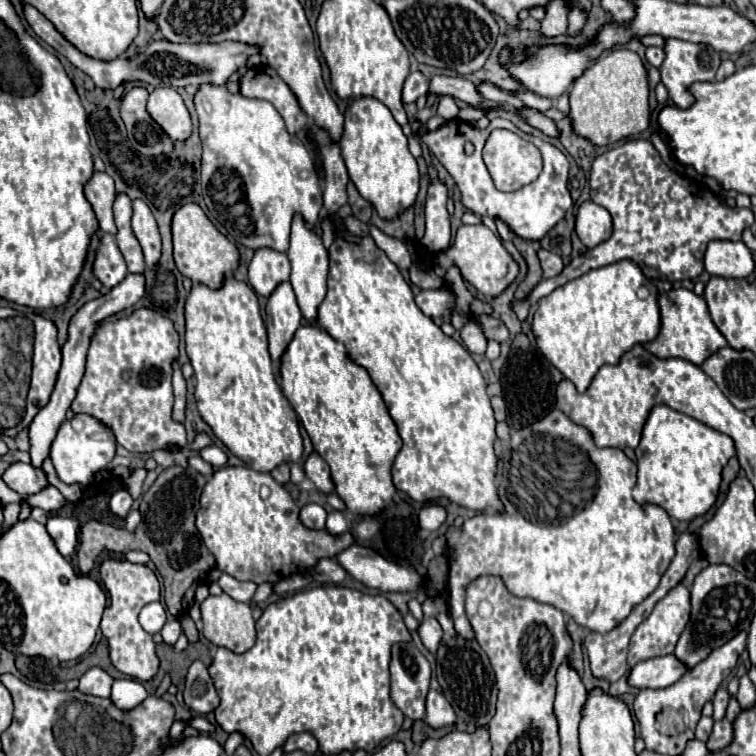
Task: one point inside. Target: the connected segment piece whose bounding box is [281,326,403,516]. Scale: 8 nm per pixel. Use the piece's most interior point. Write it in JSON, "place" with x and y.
{"place":[343,413]}

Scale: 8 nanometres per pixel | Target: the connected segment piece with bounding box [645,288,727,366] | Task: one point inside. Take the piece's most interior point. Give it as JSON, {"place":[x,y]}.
{"place":[687,331]}

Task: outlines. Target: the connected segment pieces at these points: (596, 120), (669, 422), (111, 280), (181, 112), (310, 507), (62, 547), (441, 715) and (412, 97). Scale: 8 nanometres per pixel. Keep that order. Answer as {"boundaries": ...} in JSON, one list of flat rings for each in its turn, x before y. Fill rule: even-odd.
{"boundaries":[[[613,50,591,64,569,92,573,132,593,146,607,146,649,128,649,86,643,60,631,50]],[[655,406,645,422,643,436,635,448,637,484,633,498,637,504,657,504,671,518,693,520,703,516,717,500,721,470,735,454,733,440,699,420,669,406]],[[111,234,101,236,101,244,99,244,99,250,95,256,93,270,95,270,95,276,107,288,117,286,127,276,127,264,115,242,115,236,111,236]],[[171,86,155,88,149,94,147,112,163,128,163,132,167,132,167,136,173,142,187,140,191,136,191,118,183,104,183,98,175,88]],[[307,504,307,506,301,508,301,522,307,528,315,528,315,530,323,528,325,518,327,518,327,512,319,504]],[[49,516,47,520,47,532,53,538,57,550,65,556,71,558,75,554,75,546,77,546,77,520,73,518,63,518,63,516]],[[429,690,425,722,431,728,445,728,445,726,453,726,455,718,457,716,455,716,451,704,447,704,447,698,437,690]],[[411,72,403,86,403,102,415,102,419,96,427,94,427,76,423,72]]]}

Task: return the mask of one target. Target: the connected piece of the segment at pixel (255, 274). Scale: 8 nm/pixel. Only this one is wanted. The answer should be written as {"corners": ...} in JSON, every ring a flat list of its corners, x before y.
{"corners":[[269,248,255,250,255,256,249,264,249,284,259,296,269,298,279,284,289,282,289,274,291,264,285,254]]}

